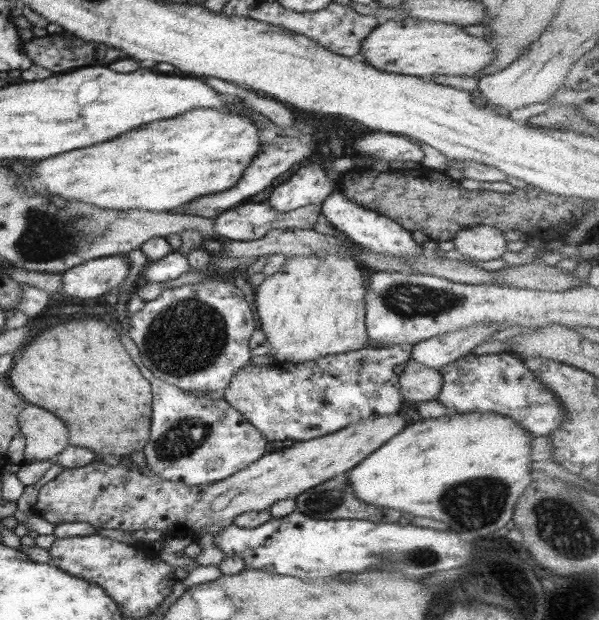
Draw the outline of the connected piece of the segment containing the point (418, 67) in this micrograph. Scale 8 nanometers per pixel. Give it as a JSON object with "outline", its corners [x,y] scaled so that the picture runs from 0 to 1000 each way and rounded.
{"outline":[[[674,26],[636,34],[614,55],[601,97],[639,116],[718,126],[720,123],[790,124],[808,115],[830,94],[825,73],[775,50],[760,39],[741,39]]]}

